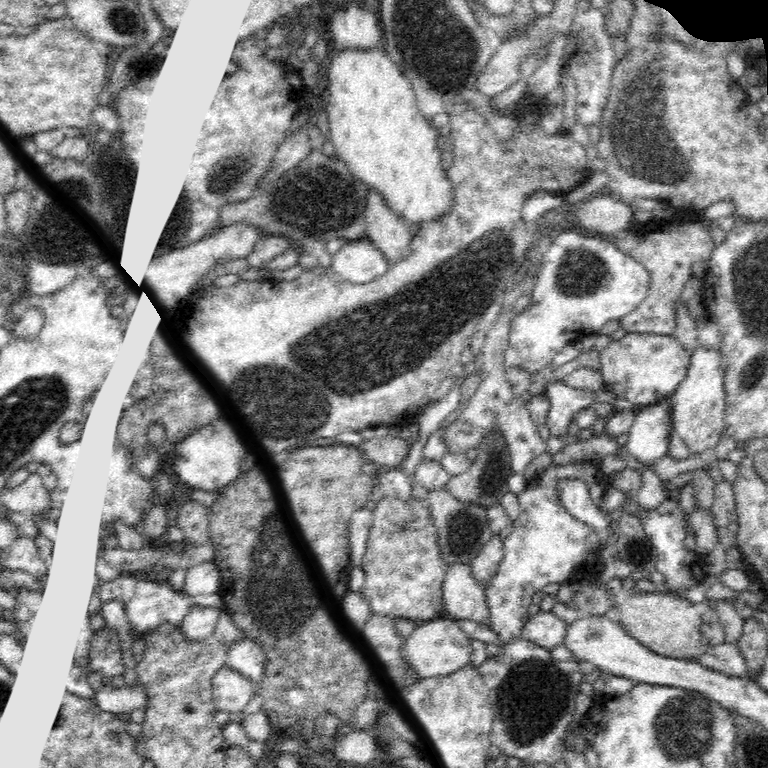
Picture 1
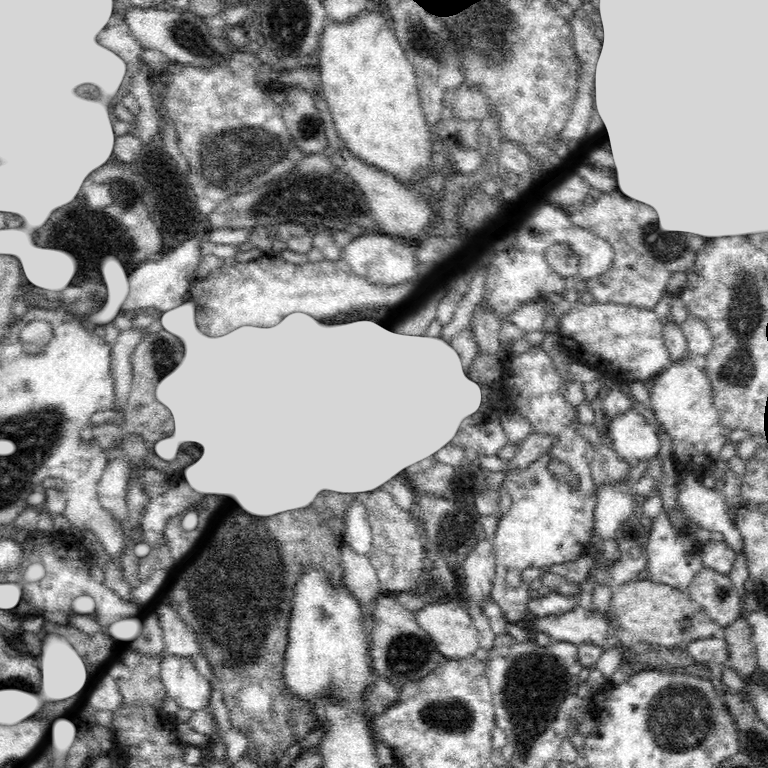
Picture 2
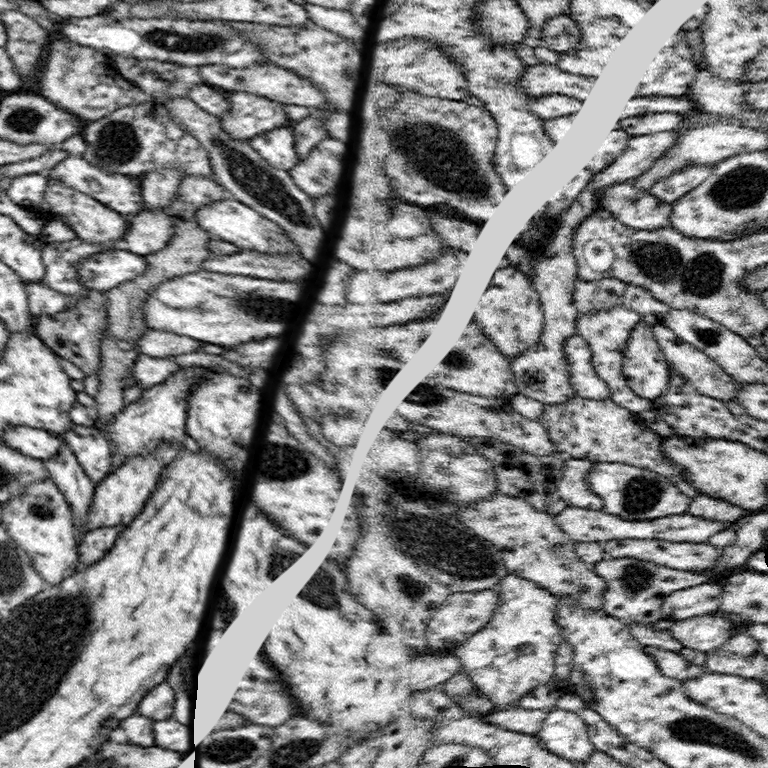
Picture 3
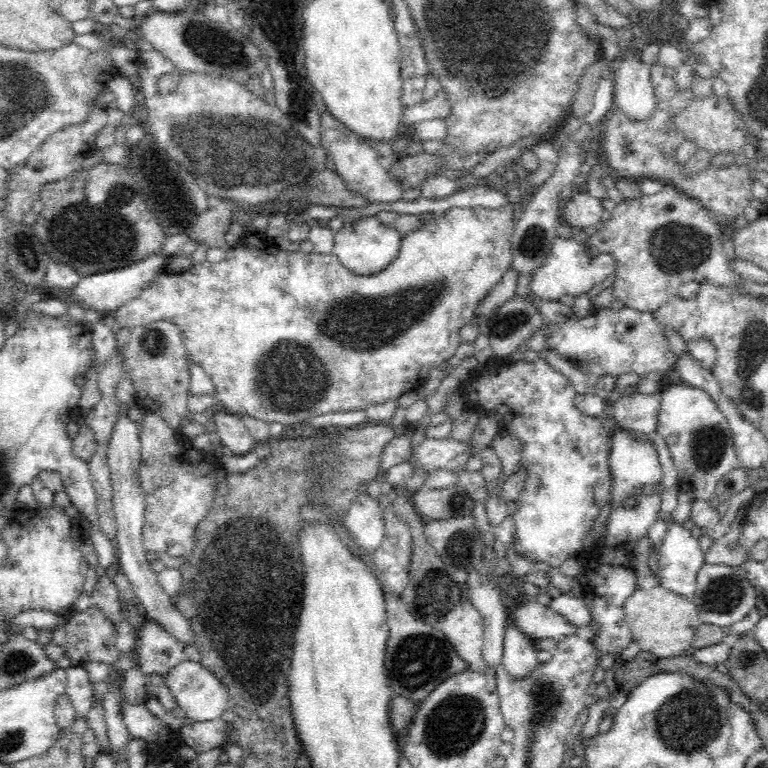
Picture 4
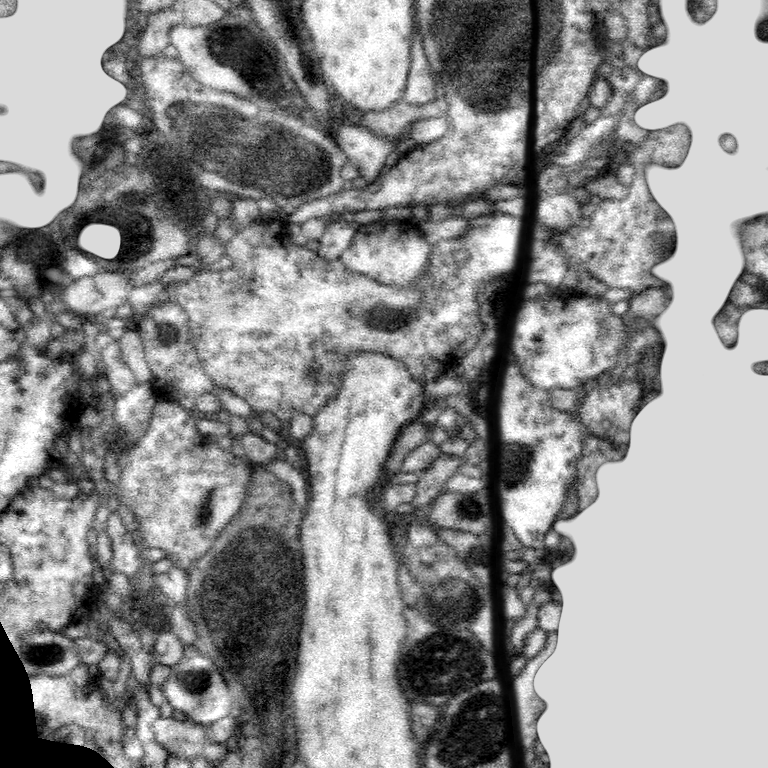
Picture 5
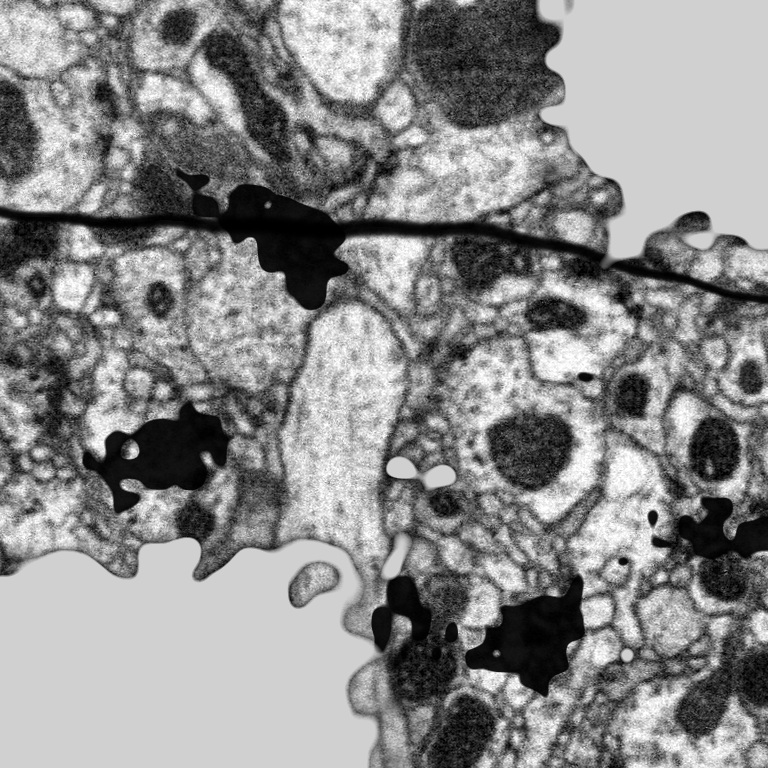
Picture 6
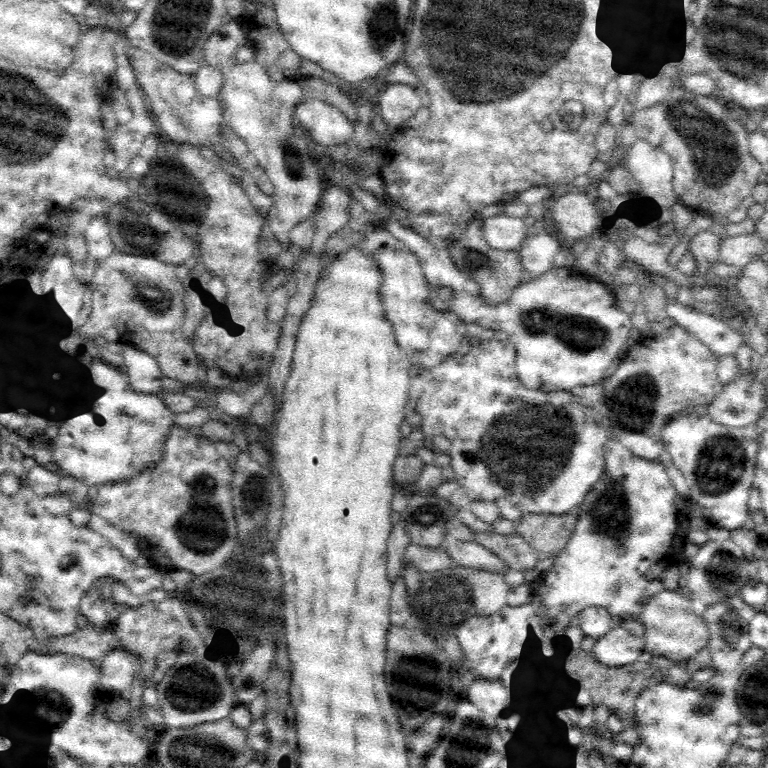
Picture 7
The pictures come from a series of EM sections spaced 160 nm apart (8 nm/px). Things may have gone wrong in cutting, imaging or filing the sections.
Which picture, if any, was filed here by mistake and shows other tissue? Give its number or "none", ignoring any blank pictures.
3

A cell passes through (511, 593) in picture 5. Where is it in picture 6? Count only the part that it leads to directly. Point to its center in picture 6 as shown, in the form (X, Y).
(500, 568)

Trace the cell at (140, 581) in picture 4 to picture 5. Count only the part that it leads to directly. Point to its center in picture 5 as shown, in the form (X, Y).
(133, 412)

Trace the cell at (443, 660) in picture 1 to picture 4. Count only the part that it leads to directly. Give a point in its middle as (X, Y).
(464, 626)

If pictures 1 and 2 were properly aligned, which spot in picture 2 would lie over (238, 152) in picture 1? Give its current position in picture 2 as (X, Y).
(235, 143)

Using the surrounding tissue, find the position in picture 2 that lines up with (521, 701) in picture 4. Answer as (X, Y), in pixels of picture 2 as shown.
(518, 698)

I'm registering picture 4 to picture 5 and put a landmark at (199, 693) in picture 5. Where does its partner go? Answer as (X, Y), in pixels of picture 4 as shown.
(194, 693)

